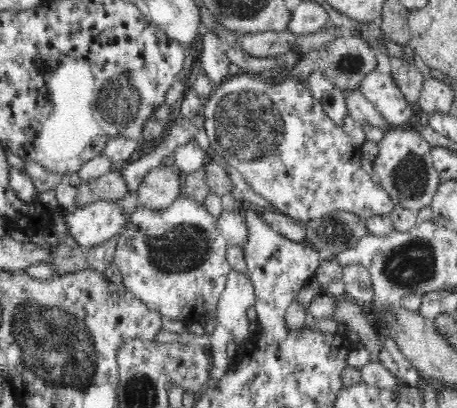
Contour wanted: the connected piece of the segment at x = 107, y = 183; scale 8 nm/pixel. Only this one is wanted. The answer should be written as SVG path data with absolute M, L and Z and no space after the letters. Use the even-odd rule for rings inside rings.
M106 172L91 183L91 186L83 184L77 194L77 206L83 206L97 199L120 199L128 191L127 181L122 173Z

